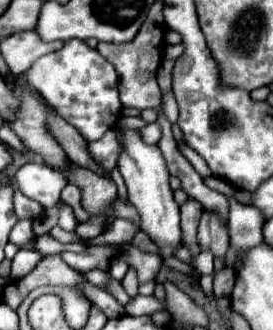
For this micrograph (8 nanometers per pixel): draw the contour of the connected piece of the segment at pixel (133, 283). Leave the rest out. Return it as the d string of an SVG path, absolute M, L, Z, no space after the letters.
M129 267L129 271L127 271L125 279L121 281L121 285L125 287L125 291L127 291L129 297L135 297L135 295L137 295L137 287L139 287L139 283L137 283L137 271L135 271L133 267Z

